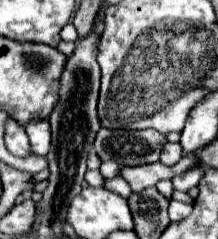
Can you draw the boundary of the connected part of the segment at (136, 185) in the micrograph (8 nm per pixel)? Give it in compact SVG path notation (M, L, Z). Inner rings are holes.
M192 154L192 156L184 156L178 164L170 166L170 168L160 162L146 164L146 166L134 166L134 168L122 168L122 178L130 184L132 192L142 192L146 188L156 186L156 182L160 182L160 180L172 180L172 176L178 176L178 174L186 172L188 168L194 168L196 164L200 164L200 162Z

